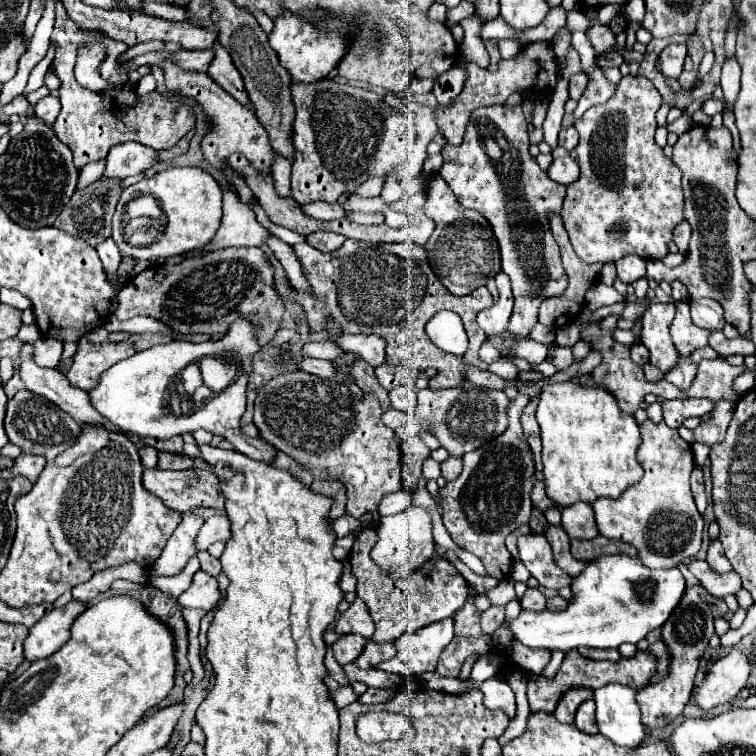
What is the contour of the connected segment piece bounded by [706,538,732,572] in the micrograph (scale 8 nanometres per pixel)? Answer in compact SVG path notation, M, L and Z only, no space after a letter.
M716 538L710 542L710 548L708 548L708 556L706 556L706 562L710 564L712 570L716 572L728 572L732 566L730 562L726 560L724 552L722 552L722 542Z

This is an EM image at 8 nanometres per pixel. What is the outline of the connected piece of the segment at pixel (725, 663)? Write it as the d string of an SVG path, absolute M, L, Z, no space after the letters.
M732 646L730 652L712 664L704 682L698 686L696 704L710 710L718 704L730 702L748 682L750 658L742 648Z

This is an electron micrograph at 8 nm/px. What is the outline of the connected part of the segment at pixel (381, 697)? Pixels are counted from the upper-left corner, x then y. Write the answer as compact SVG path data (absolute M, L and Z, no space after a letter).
M368 688L358 700L360 700L360 702L370 702L370 704L380 704L380 702L388 702L392 696L394 696L394 690Z

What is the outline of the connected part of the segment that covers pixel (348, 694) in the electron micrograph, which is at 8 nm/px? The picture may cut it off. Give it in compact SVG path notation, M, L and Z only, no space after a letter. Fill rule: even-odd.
M342 686L340 690L336 690L336 692L330 692L330 696L334 698L334 702L336 702L336 706L338 708L344 708L346 704L352 704L352 702L356 702L356 694L354 694L354 690L350 690L348 686Z

